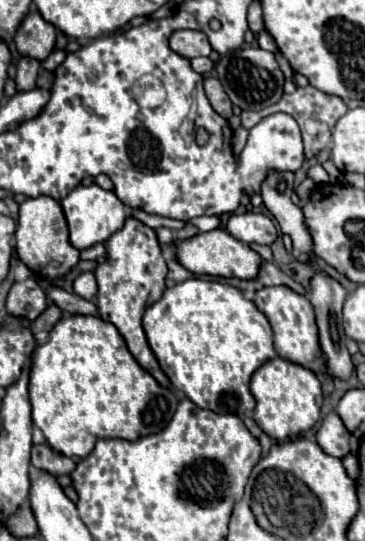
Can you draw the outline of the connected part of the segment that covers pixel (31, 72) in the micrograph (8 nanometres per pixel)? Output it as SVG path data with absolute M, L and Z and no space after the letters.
M21 57L17 63L17 89L19 91L29 91L35 89L35 81L37 81L37 73L39 73L39 61L31 59L31 57Z

